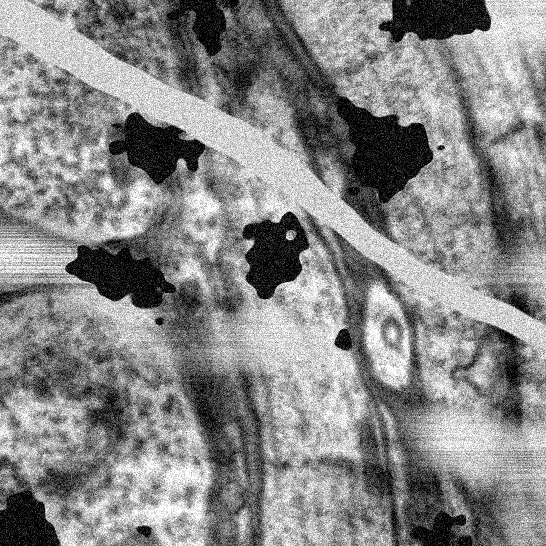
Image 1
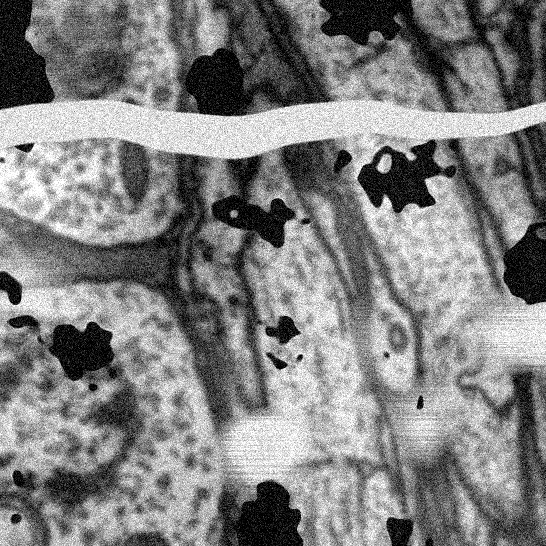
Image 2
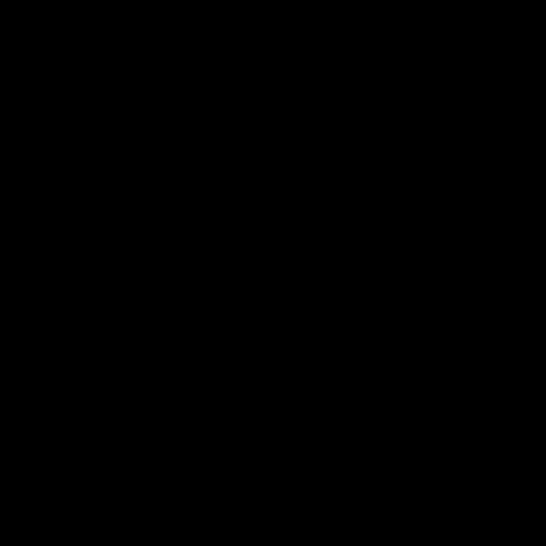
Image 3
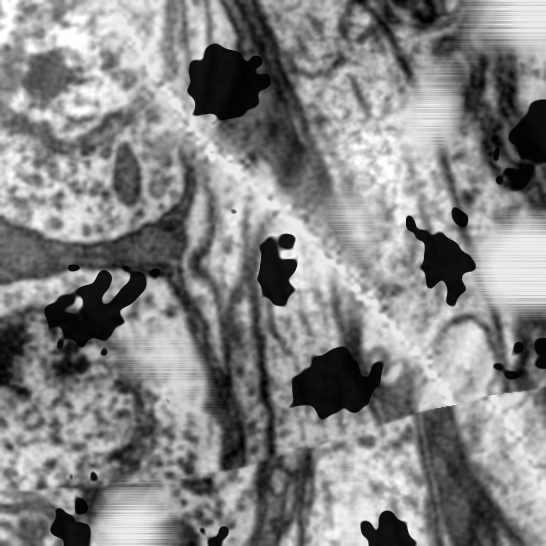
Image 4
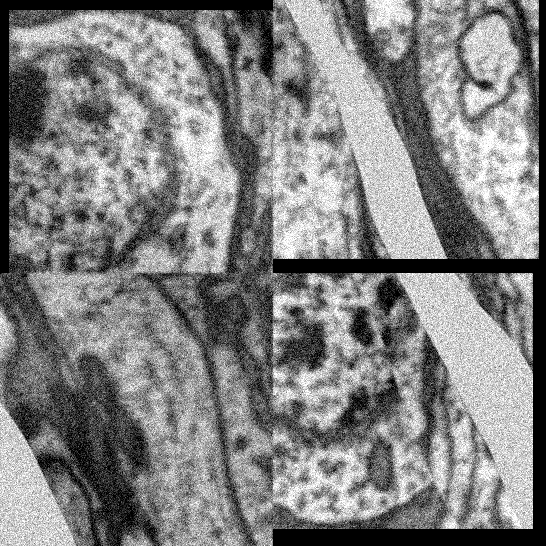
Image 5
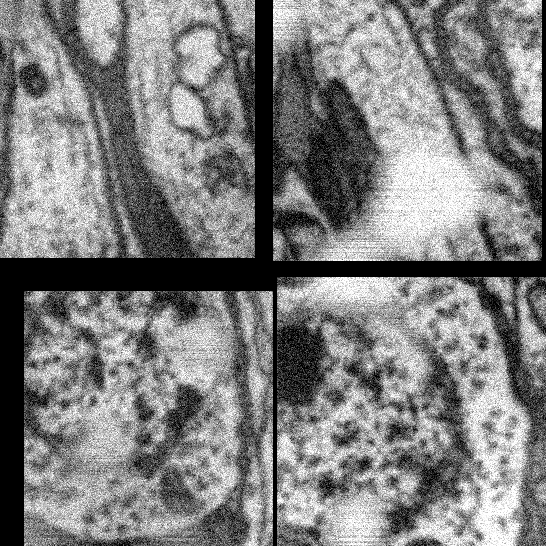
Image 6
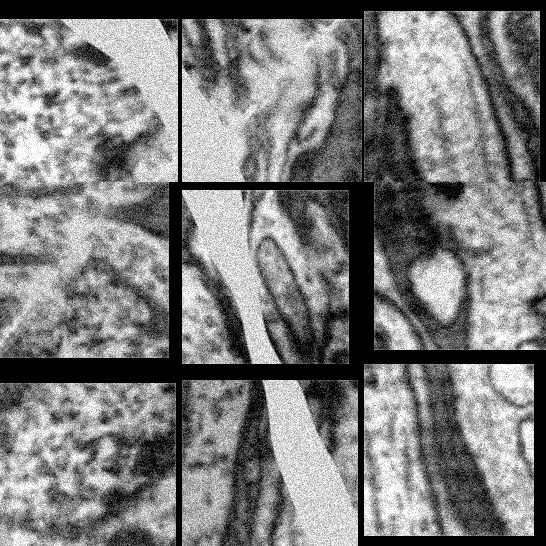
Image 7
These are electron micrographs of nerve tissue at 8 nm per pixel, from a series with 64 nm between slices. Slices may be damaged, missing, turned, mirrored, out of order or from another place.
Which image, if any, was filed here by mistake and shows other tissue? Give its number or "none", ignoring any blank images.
none

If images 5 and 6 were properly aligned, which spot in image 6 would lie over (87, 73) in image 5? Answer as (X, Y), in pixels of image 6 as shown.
(359, 336)

